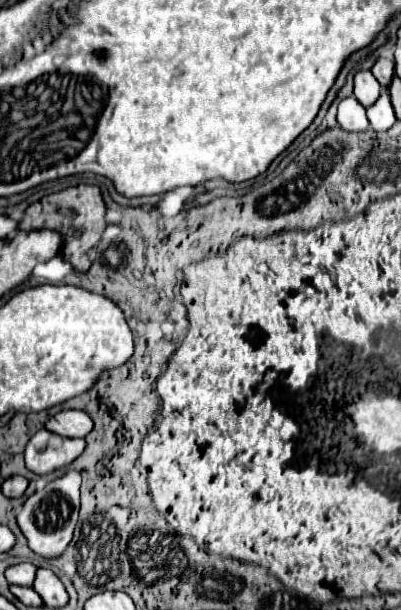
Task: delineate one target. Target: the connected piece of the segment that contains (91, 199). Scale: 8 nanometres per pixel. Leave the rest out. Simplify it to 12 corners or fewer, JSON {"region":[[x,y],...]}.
{"region":[[76,185],[28,207],[24,231],[54,229],[78,271],[106,225],[100,187]]}

